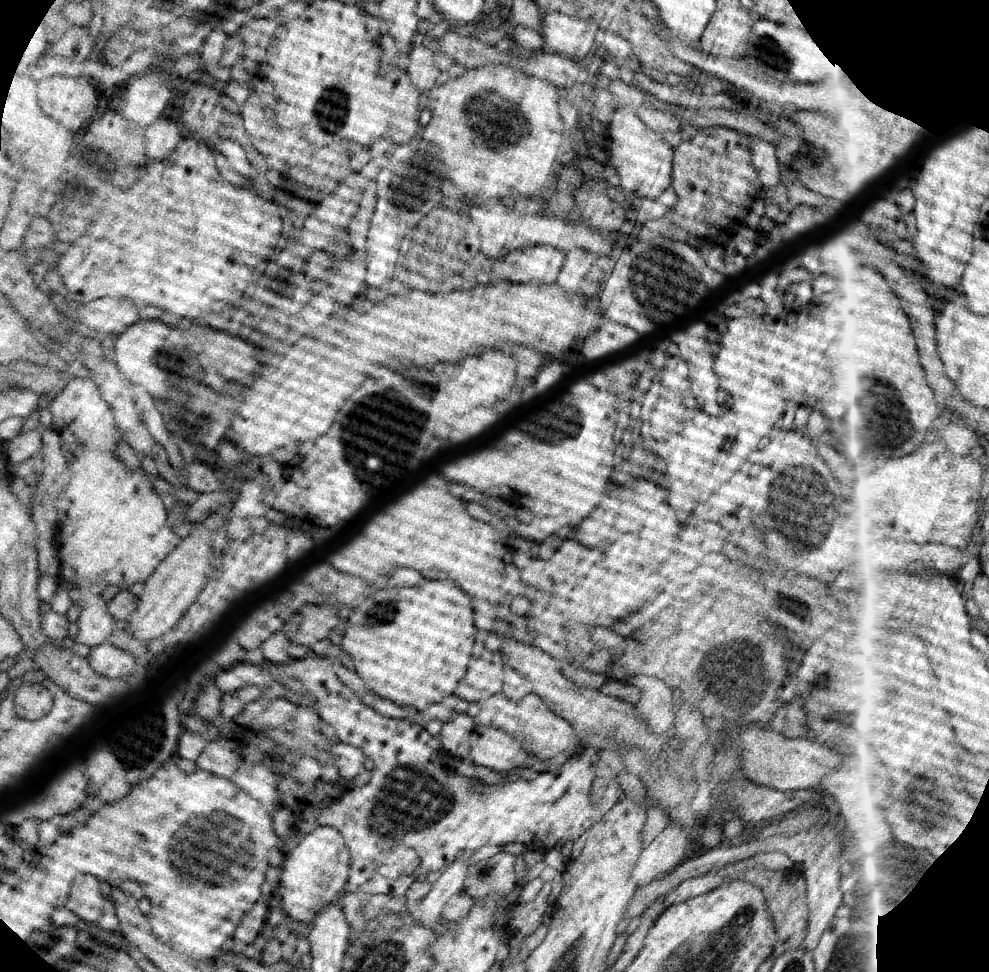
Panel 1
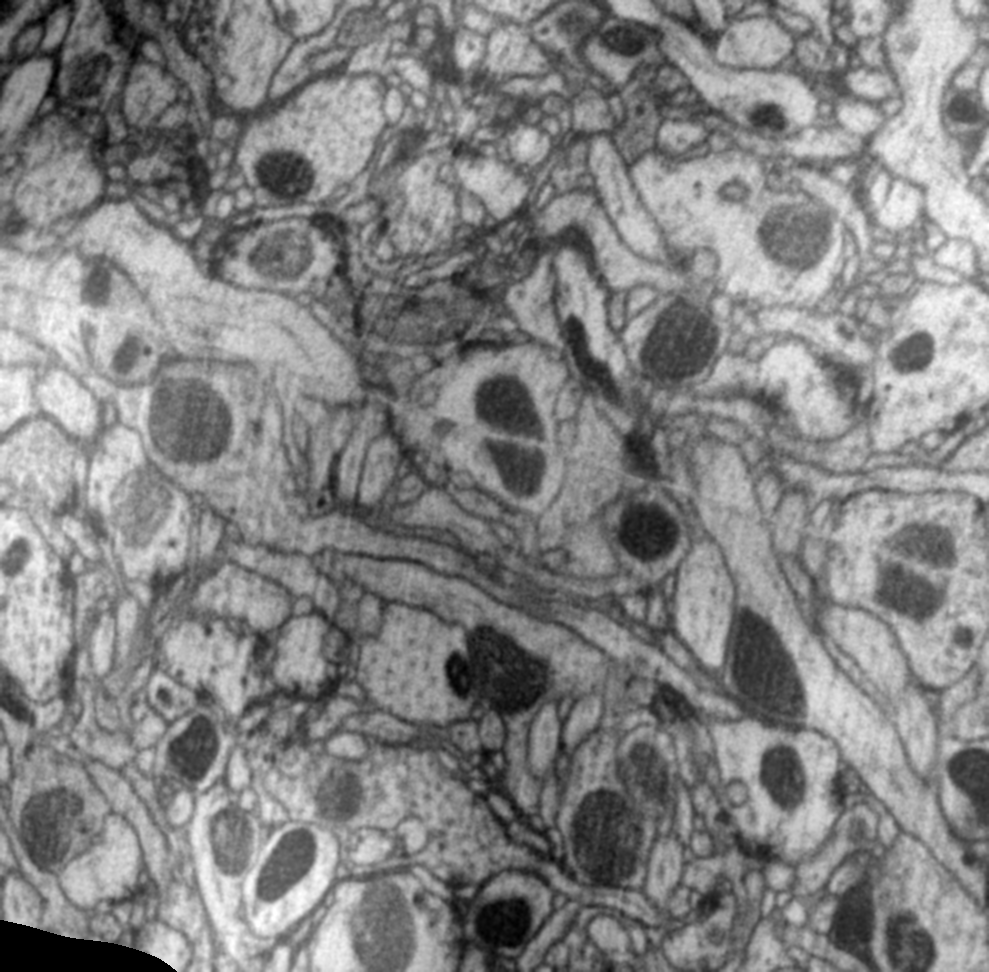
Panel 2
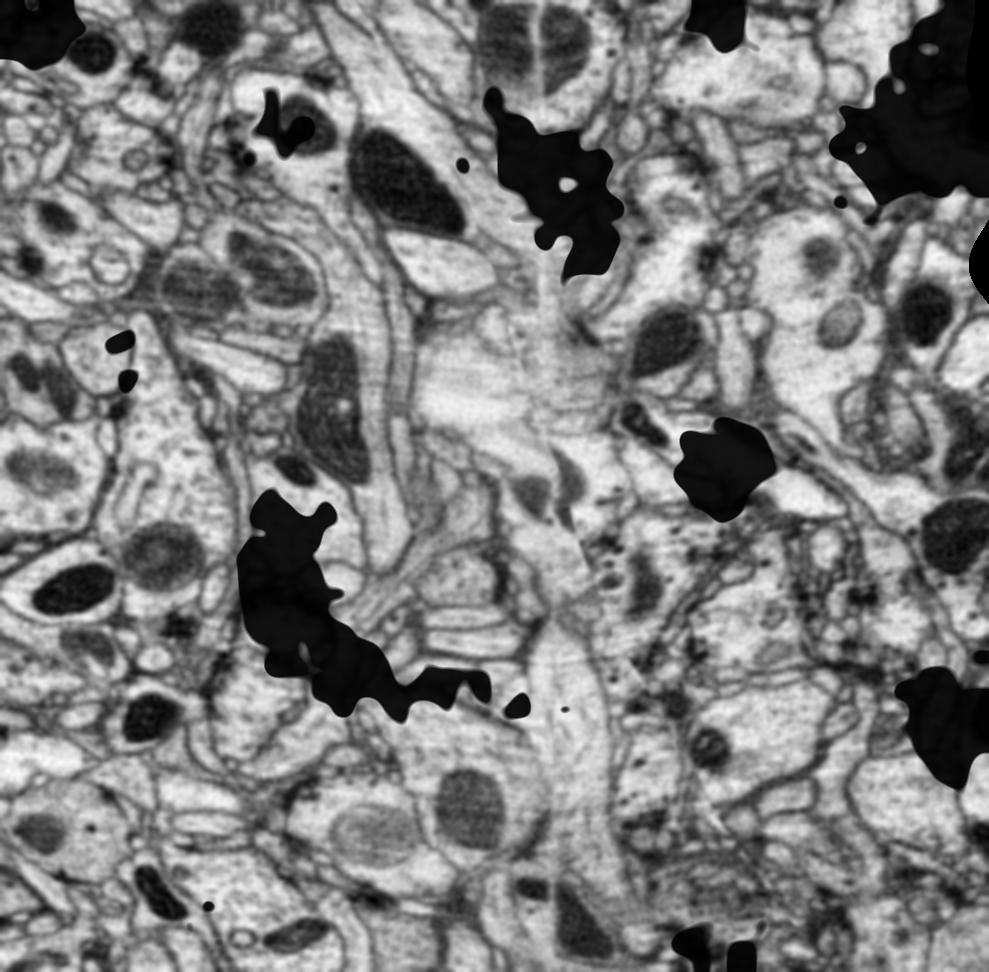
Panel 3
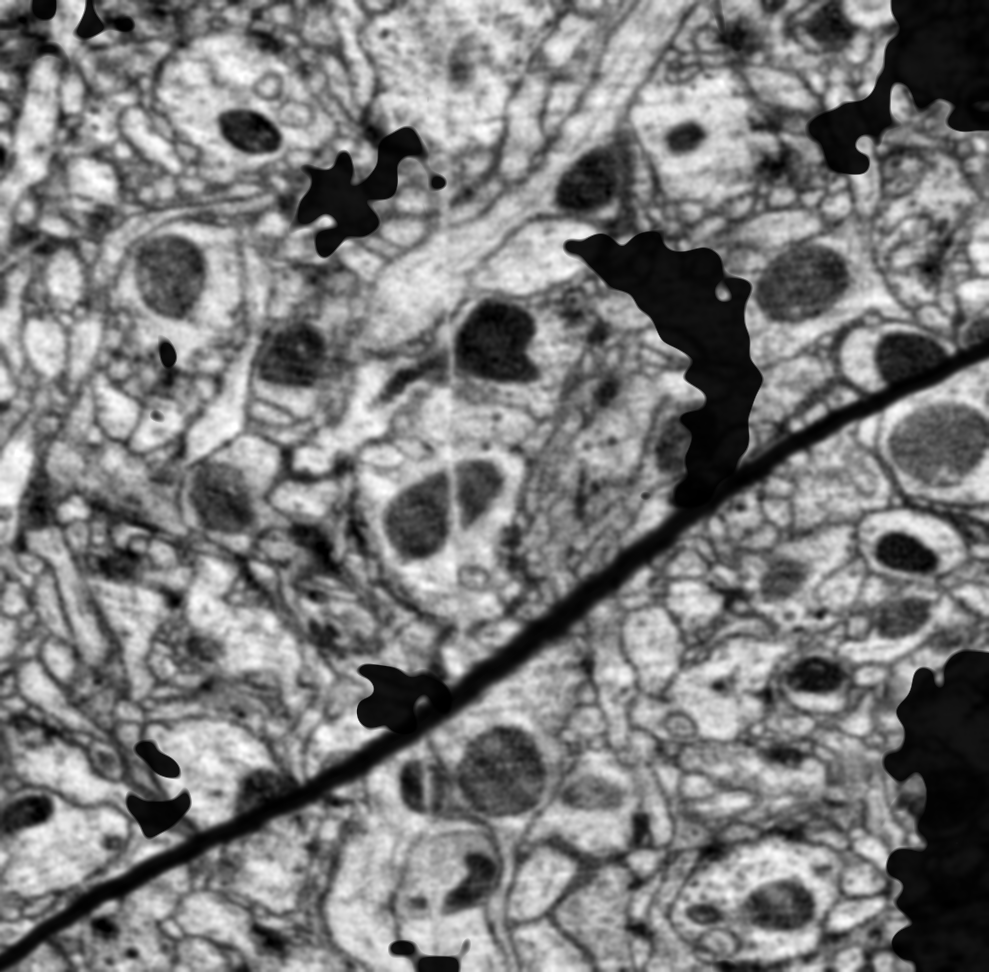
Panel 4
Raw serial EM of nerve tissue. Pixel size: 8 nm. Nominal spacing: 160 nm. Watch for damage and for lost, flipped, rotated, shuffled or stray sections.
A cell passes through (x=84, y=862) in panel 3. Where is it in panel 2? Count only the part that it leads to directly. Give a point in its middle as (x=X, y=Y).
(x=55, y=810)

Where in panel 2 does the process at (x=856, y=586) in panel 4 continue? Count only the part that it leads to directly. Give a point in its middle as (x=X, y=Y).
(x=466, y=844)

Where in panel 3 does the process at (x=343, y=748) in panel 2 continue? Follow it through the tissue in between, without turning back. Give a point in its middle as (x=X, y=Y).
(x=215, y=581)

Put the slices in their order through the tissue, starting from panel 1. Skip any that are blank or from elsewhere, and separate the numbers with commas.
1, 4, 2, 3

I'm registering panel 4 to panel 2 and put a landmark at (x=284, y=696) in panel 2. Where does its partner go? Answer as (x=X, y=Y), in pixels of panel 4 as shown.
(x=743, y=604)

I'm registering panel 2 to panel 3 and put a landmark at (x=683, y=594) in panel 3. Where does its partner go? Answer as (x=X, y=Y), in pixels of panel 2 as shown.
(x=433, y=263)

